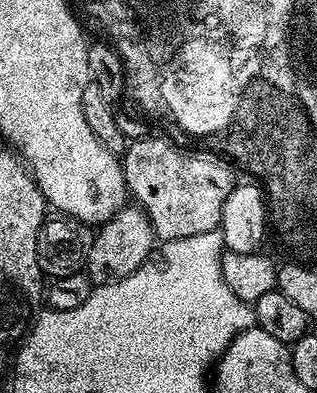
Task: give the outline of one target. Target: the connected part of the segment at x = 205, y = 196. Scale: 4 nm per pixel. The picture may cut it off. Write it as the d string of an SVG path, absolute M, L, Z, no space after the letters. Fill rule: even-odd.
M137 139L126 146L123 166L128 194L138 199L134 200L149 216L158 240L195 237L220 228L223 205L235 186L234 168L222 159L209 151L184 151L169 139Z

